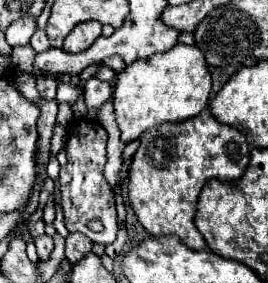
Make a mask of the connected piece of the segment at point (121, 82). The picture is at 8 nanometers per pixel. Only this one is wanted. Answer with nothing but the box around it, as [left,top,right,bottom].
[113,43,211,145]

